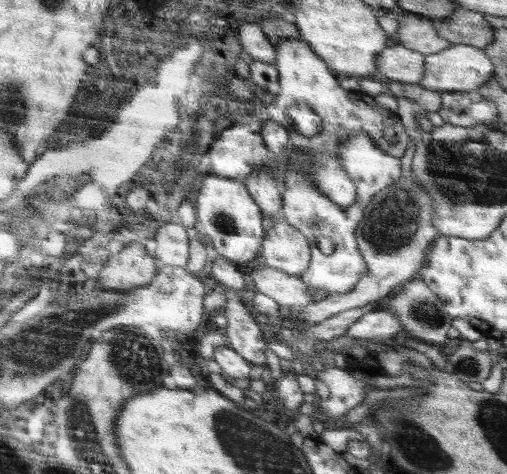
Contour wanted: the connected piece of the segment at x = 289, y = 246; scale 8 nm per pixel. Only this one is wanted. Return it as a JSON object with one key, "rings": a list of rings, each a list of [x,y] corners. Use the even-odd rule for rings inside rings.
{"rings":[[[282,219],[265,231],[260,257],[266,266],[300,276],[308,269],[312,252],[308,240]]]}

